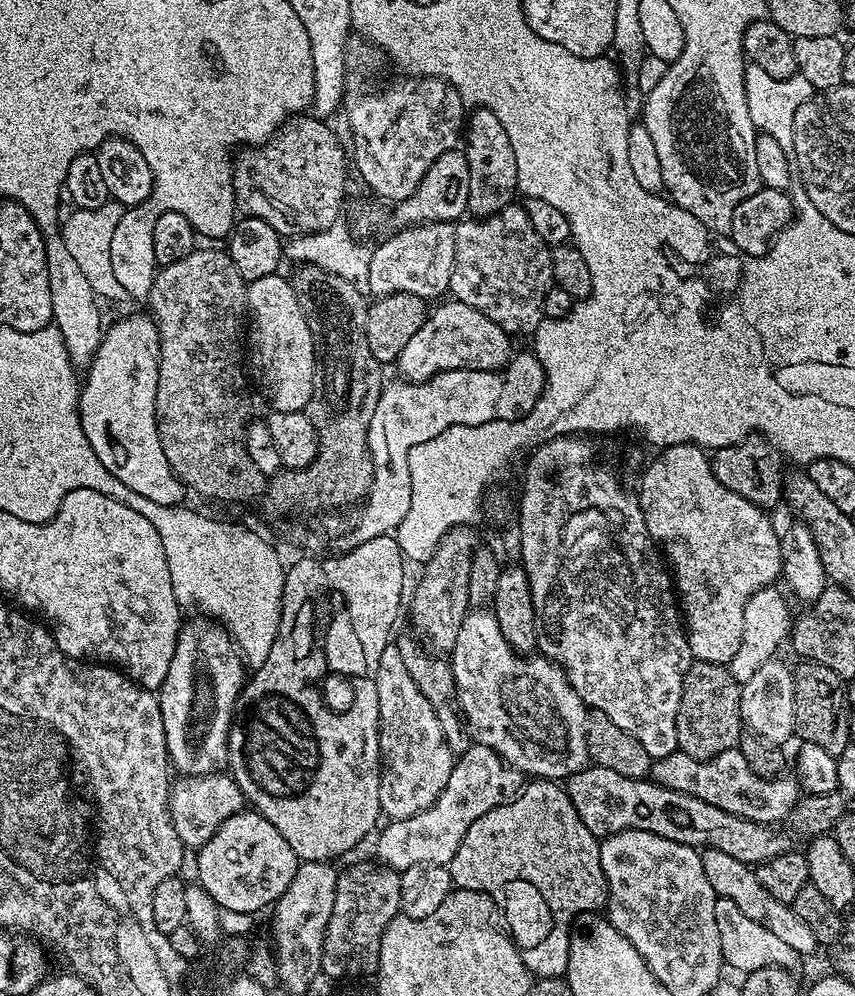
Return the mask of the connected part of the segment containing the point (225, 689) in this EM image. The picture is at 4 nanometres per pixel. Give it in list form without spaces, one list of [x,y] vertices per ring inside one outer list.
[[[185,619],[176,639],[174,658],[166,674],[163,686],[158,690],[162,726],[164,727],[164,746],[168,749],[171,767],[185,776],[211,776],[219,773],[228,762],[228,731],[232,728],[236,699],[241,699],[246,683],[246,665],[237,649],[235,640],[228,635],[223,624],[211,619]]]

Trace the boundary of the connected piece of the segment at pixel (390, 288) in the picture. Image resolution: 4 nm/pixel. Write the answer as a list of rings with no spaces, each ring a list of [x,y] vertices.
[[[447,220],[393,231],[389,240],[372,248],[367,291],[372,291],[373,297],[399,292],[418,294],[425,302],[431,301],[431,296],[443,297],[450,289],[450,274],[454,270],[455,233],[455,227]]]

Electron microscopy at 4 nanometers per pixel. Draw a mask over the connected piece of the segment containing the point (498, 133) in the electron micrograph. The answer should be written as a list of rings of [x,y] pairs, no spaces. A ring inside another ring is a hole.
[[[479,106],[466,116],[466,131],[462,136],[462,151],[466,166],[470,168],[470,194],[467,196],[468,212],[477,219],[484,219],[513,203],[518,196],[518,166],[514,146],[506,135],[506,126],[498,122],[498,114]]]

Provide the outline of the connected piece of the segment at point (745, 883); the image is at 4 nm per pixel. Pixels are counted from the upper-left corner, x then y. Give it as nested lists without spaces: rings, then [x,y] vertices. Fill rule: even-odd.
[[[705,847],[700,852],[700,857],[706,870],[706,878],[710,878],[710,886],[717,896],[730,898],[730,902],[735,902],[738,910],[742,910],[742,914],[747,914],[748,917],[754,918],[754,922],[766,926],[766,930],[771,930],[781,942],[786,942],[790,950],[798,954],[817,951],[818,945],[814,933],[807,928],[806,922],[802,922],[802,918],[794,914],[791,904],[778,901],[769,890],[760,888],[756,873],[749,865],[738,862],[738,858],[730,858],[730,854],[722,854],[722,850],[717,848]],[[752,888],[756,892],[752,892]]]

